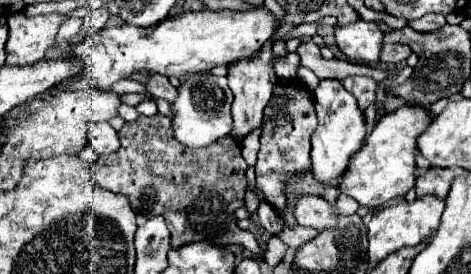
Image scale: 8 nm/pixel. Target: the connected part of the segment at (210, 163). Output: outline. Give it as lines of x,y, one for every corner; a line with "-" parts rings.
160,113
154,117
138,117
134,123
126,123
118,131
118,137
122,143
120,149
112,155
100,157
90,167
92,179
108,191
124,193
130,199
138,217
150,219
154,215
164,215
170,223
174,223
176,227
172,227
174,229
172,231
172,249
178,249
182,245
196,243
196,241
206,241
206,243
218,245
218,247
236,243
236,245
244,245
248,251
252,251
256,255
262,253
258,239
250,231
240,229
238,219
234,215
234,211
244,205
244,193
246,193
244,171
248,165
240,153
240,145
232,137
222,137
204,149
184,147
180,141
174,139
170,119

